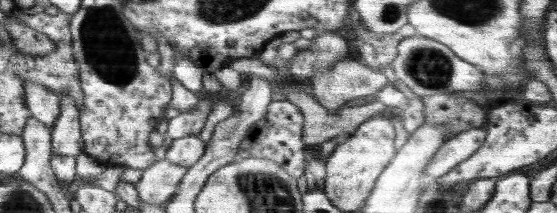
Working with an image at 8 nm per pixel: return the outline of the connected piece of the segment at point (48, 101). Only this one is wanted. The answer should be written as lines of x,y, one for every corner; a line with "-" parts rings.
26,82
27,107
31,117
51,128
62,114
62,99
55,92
45,88
42,84

